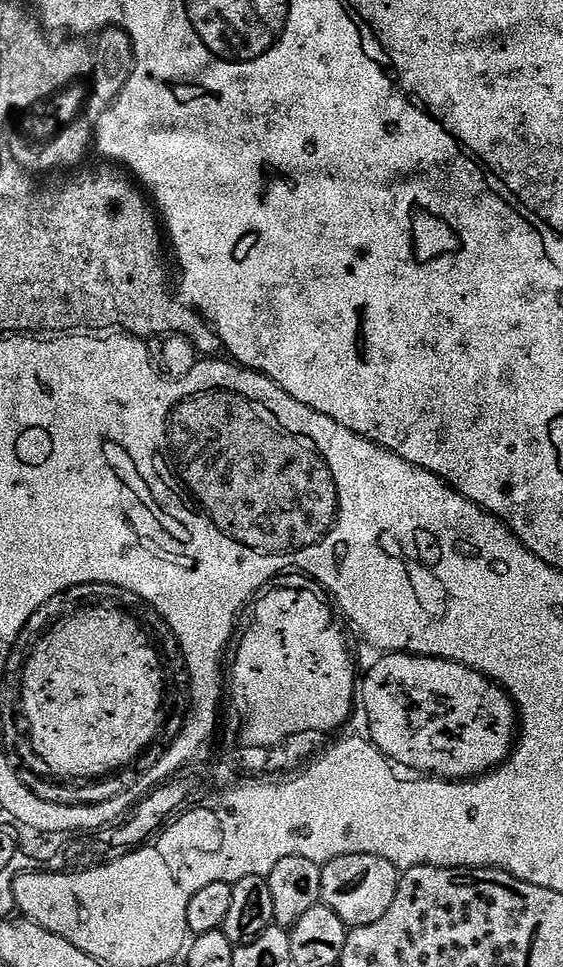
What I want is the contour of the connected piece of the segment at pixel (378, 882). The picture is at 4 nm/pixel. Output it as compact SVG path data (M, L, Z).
M350 854L329 860L321 867L323 903L327 904L349 929L370 926L370 922L378 922L386 910L390 910L390 902L394 902L394 894L400 885L401 873L386 858L374 854Z

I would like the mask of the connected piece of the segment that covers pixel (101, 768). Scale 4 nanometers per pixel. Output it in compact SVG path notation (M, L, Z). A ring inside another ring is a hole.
M90 608L88 610L82 610L62 621L60 621L38 644L34 652L31 654L26 668L24 670L24 692L22 691L22 714L26 719L26 724L28 720L28 728L32 734L32 746L36 750L37 754L40 755L40 760L49 768L47 771L51 773L53 777L56 778L67 778L72 782L96 782L101 778L111 777L119 768L124 768L127 764L132 764L144 751L148 748L148 743L156 736L156 731L160 728L160 711L166 708L166 700L164 704L164 676L162 674L162 666L160 664L160 658L152 646L147 634L144 632L143 628L130 616L120 610L114 610L112 608Z

